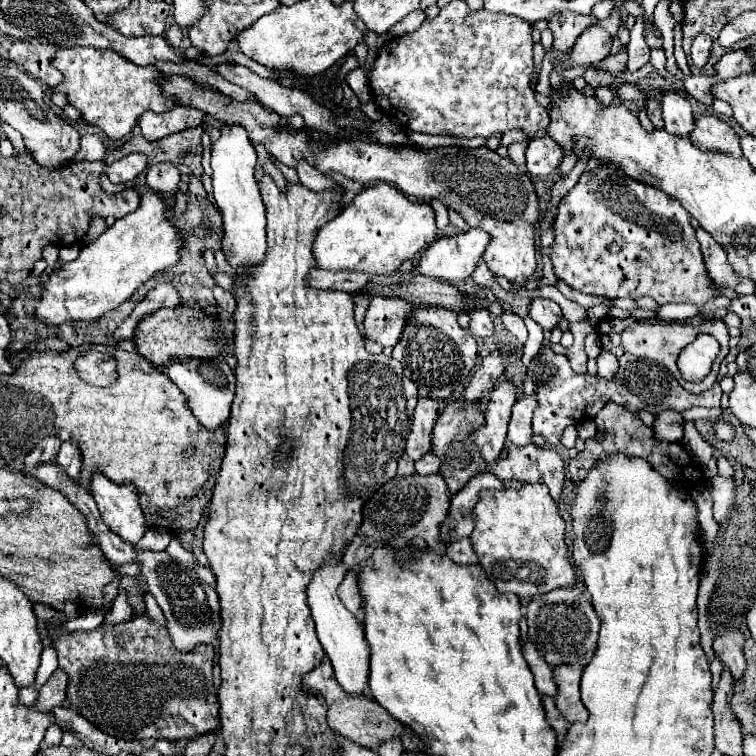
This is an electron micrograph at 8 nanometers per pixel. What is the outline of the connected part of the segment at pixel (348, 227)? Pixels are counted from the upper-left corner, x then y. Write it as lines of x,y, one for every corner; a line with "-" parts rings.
374,183
358,193
338,217
328,221
314,241
314,257
320,269
356,269
372,275
390,275
404,261
424,251
438,235
430,205
410,203
396,187

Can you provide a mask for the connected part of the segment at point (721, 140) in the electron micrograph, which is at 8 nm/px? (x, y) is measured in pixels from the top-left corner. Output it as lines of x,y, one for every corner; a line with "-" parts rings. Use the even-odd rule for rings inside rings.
700,115
694,121
694,131
690,133
690,141
704,149
704,151
722,151
722,153
730,153
734,157
742,155
740,149
740,137
734,131
734,127
730,123
726,123
724,119
716,117
716,115

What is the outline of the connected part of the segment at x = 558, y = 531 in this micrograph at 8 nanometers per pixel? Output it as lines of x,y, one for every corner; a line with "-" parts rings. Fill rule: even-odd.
524,483
524,487
518,491
516,489
484,491
480,493
474,513
476,513
476,527
470,539
478,555
478,563
484,567
486,575
492,581
496,581
496,589
500,593
516,593
518,597
534,597
534,595
544,595
558,587
576,585
576,571
568,559
570,553
564,541
566,523
544,483

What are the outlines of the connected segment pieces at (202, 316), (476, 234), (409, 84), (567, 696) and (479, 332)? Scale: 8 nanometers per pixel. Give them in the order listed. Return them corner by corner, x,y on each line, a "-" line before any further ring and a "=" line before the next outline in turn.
174,307
174,309
158,309
152,315
146,315
136,329
134,339
140,355
144,355
152,365
168,365
172,359
198,357
198,359
216,359
226,351
226,339
222,327
216,319
210,319
202,309
192,307
=
468,229
466,233
440,237
422,253
416,273
448,283
464,281
478,267
488,241
490,237
482,229
=
450,1
444,9
440,9
438,17
434,19
426,19
416,31
408,33
408,35
402,35
402,37
394,37
390,43
386,43
380,53
378,53
378,59
376,59
376,65
374,65
374,71
370,75
370,87
372,87
372,95
374,95
374,101
376,105
394,115
404,127
412,129
412,131
418,131
418,133
430,133
430,135
456,135
456,137
492,137
494,133
506,133
506,131
512,131
512,129
520,129
524,131
528,137
534,137
534,133
538,131
544,131
550,123
550,117
548,117
548,109
546,107
540,107
534,99
534,91
530,89
530,73
534,69
534,63
532,63
532,25
528,21
520,21
520,17
512,17
508,13
488,13
486,9
478,9
478,11
472,11
466,1
=
582,665
554,667
554,679
558,685
556,707
562,711
568,723
584,723
588,719
588,711
580,701
580,677
=
478,309
476,313
470,313
470,333
480,339
494,335
494,323
488,309

